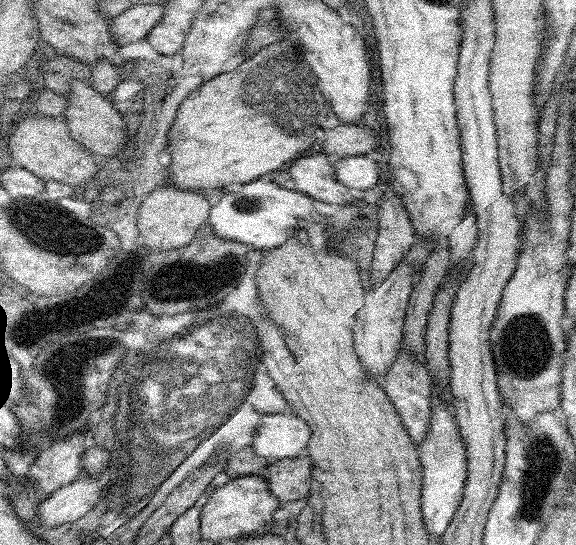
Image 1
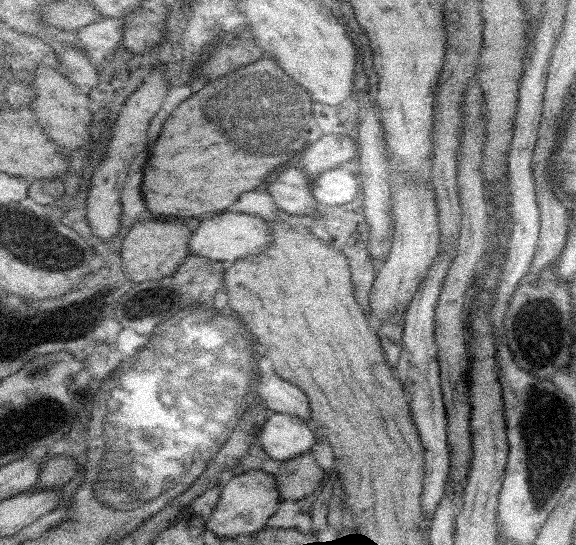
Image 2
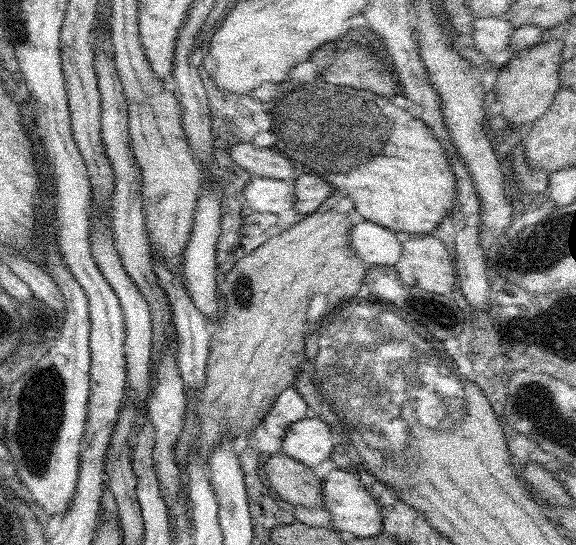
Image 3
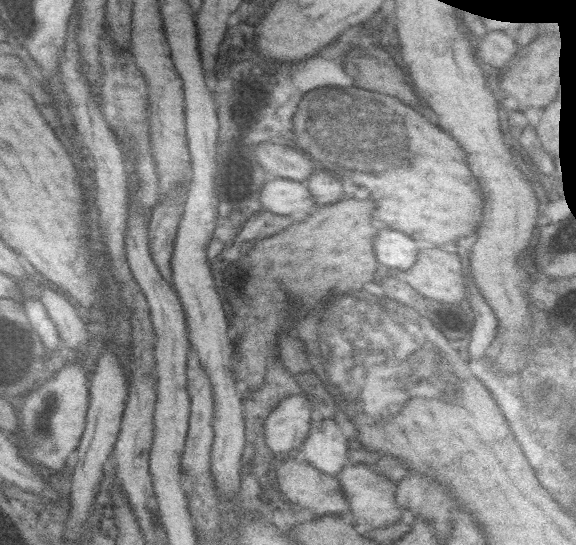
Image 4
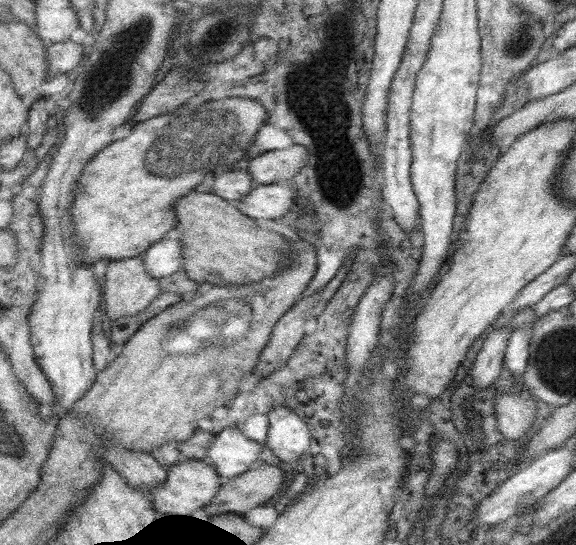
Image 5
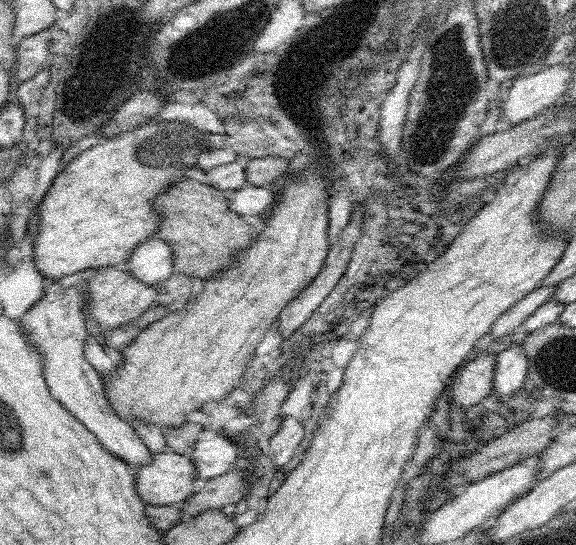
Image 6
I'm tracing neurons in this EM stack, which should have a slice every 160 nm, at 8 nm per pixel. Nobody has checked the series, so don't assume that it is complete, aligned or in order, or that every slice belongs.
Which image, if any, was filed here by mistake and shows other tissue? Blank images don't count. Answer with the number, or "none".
none

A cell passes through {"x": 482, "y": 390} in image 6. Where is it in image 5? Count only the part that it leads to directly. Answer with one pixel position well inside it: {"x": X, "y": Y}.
{"x": 489, "y": 363}

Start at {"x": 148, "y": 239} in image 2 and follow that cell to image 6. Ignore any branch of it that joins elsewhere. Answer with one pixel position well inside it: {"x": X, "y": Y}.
{"x": 116, "y": 296}

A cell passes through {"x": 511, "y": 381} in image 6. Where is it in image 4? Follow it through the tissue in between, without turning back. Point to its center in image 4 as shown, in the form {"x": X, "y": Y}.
{"x": 42, "y": 326}

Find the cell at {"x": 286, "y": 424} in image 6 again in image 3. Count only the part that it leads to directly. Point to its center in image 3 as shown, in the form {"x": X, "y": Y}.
{"x": 288, "y": 407}

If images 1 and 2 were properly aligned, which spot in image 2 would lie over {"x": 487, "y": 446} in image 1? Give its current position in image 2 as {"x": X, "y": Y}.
{"x": 501, "y": 436}

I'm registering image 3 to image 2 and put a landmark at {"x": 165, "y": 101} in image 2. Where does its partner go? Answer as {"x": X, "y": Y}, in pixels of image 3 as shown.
{"x": 410, "y": 104}

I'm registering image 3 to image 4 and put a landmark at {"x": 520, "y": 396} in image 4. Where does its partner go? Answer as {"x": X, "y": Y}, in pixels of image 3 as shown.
{"x": 514, "y": 396}

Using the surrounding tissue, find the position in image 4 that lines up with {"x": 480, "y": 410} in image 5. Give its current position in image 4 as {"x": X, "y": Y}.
{"x": 95, "y": 410}

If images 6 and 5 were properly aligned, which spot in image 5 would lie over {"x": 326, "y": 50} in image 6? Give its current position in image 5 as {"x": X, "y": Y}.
{"x": 329, "y": 37}

